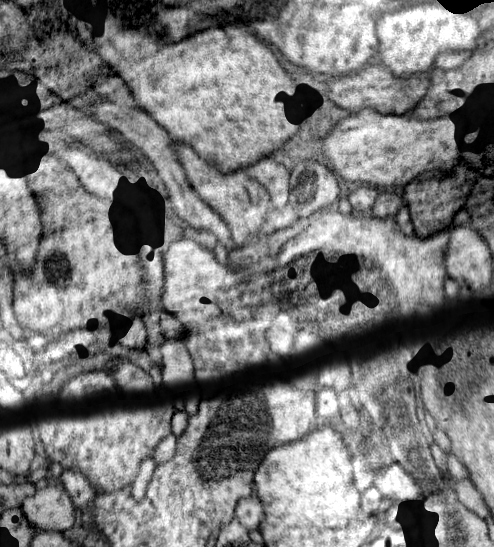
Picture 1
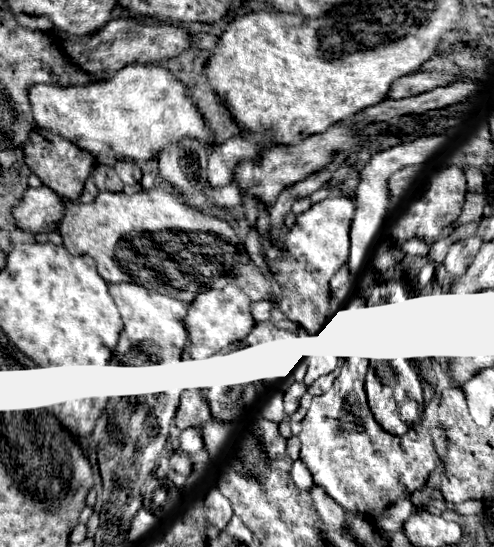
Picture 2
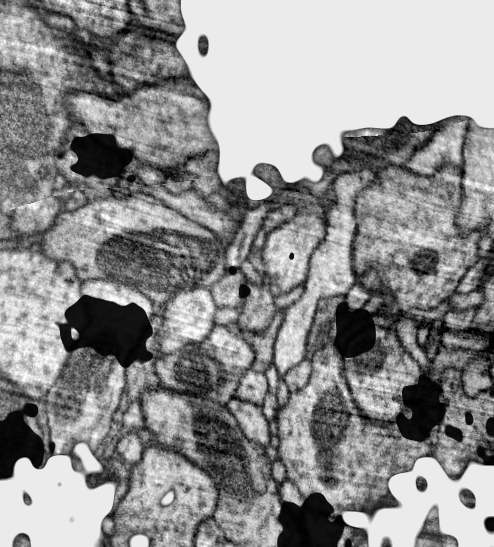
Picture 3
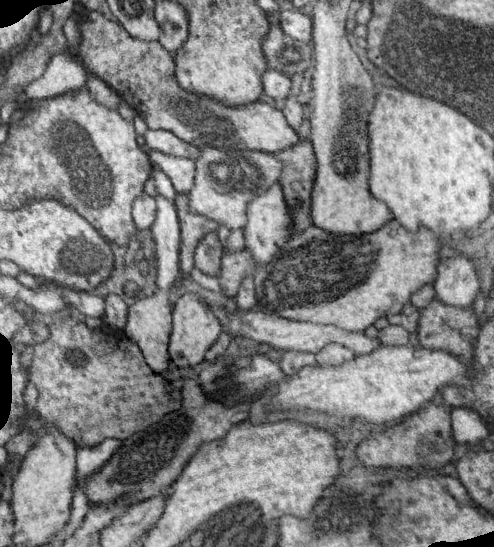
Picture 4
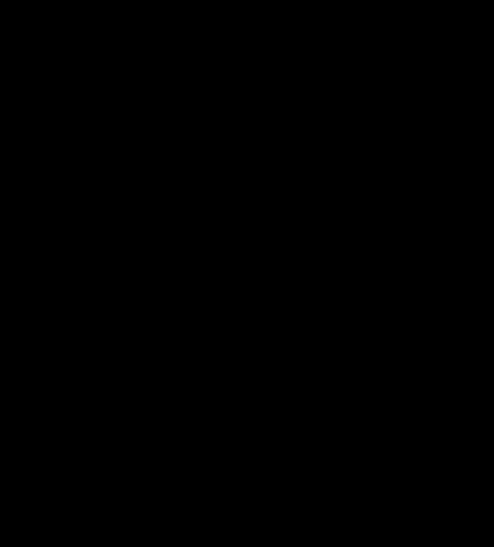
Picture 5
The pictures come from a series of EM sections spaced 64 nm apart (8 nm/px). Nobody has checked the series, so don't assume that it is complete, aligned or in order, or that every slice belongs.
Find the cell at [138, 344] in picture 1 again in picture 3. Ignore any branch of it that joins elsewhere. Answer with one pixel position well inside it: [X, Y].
[355, 300]

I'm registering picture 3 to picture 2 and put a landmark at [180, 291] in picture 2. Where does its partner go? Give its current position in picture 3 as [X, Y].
[150, 290]

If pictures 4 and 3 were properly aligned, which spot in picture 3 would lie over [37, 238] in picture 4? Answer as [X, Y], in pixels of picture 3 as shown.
[394, 384]

